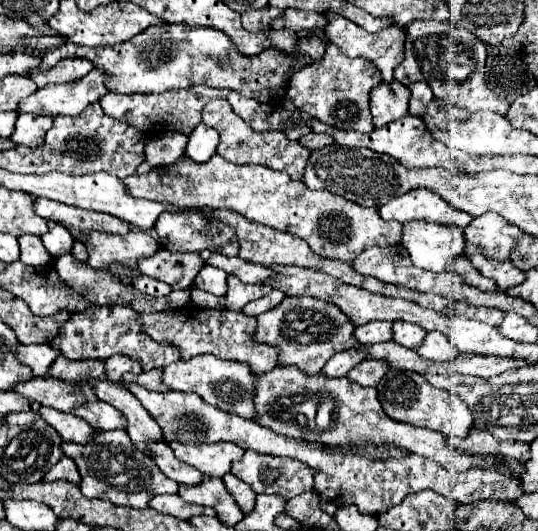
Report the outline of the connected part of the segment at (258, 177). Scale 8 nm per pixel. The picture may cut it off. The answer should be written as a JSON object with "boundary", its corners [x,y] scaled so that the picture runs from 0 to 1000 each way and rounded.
{"boundary":[[[409,292],[387,307],[361,307],[349,296],[312,311],[312,322],[283,318],[260,333],[234,333],[230,345],[249,371],[349,390],[416,390],[450,401],[457,412],[535,435],[565,450],[584,476],[606,488],[654,492],[677,469],[695,461],[743,461],[747,424],[714,416],[699,390],[673,390],[613,360],[576,360],[561,341],[543,341],[532,326],[513,326],[487,311],[435,311]]]}

